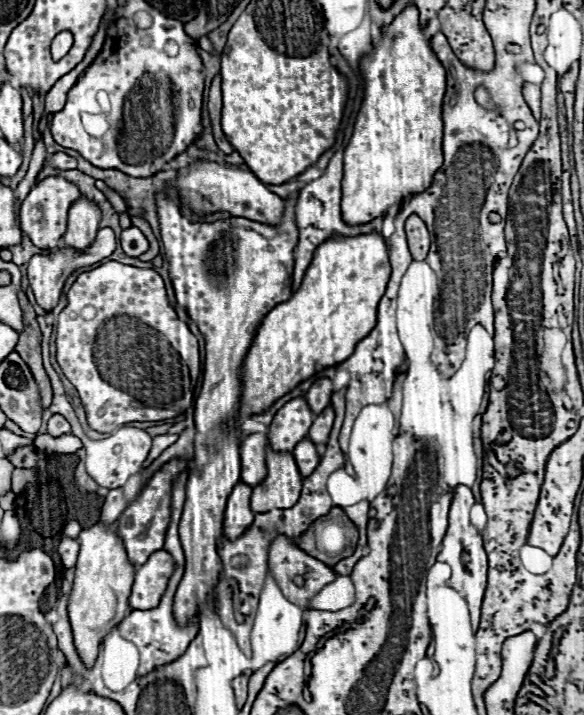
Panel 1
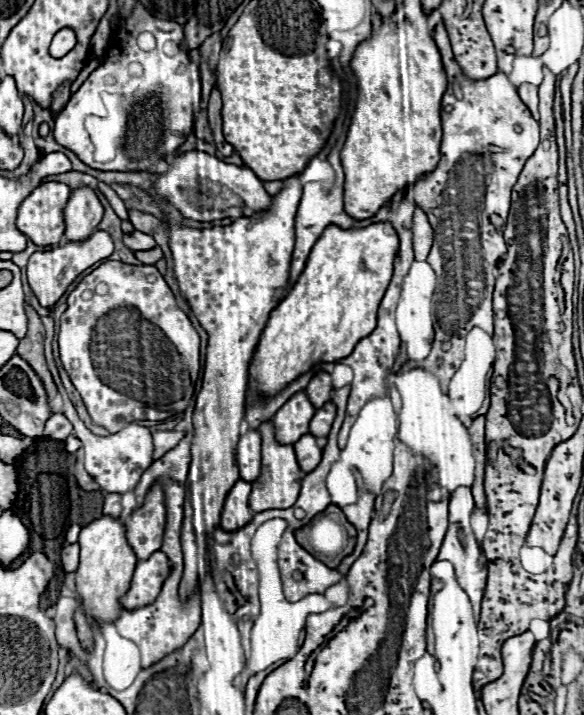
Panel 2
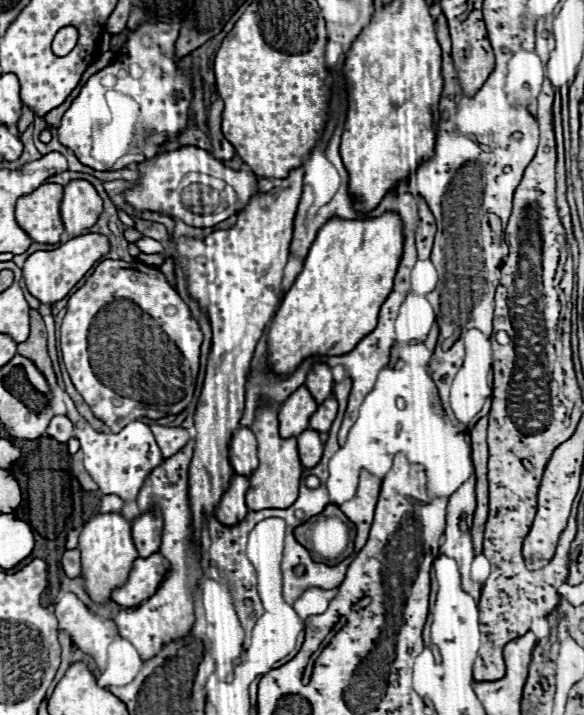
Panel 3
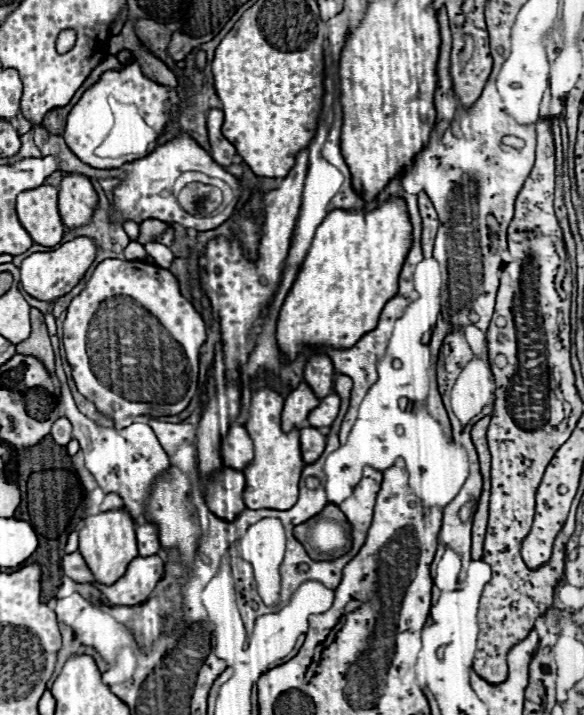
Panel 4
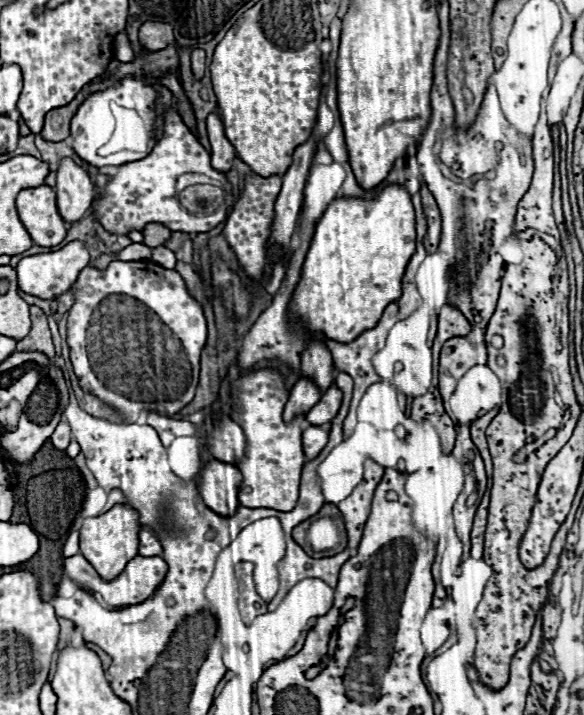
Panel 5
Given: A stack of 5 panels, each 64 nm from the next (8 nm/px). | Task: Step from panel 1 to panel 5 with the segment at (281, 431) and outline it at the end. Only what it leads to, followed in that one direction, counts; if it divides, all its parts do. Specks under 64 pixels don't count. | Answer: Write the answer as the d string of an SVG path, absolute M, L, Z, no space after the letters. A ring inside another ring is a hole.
M302 376L290 390L290 398L288 398L286 408L284 408L286 422L298 414L306 414L320 400L320 396L322 396L322 392L316 386L316 382L308 376Z

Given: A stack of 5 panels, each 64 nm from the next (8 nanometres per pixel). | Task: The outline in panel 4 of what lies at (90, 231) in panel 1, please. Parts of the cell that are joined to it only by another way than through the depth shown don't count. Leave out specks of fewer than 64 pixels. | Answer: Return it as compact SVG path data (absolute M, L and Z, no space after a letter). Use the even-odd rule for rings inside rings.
M68 172L58 186L58 208L62 222L68 228L84 226L90 222L98 204L98 196L94 192L88 176L80 172Z

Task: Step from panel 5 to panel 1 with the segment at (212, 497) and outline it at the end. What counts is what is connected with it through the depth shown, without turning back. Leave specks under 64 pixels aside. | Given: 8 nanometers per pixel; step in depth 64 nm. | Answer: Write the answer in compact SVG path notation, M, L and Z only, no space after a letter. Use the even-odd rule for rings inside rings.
M238 482L232 494L228 496L228 504L224 512L224 536L230 540L244 534L244 530L248 530L248 526L254 520L254 512L250 510L250 494L252 494L252 486Z

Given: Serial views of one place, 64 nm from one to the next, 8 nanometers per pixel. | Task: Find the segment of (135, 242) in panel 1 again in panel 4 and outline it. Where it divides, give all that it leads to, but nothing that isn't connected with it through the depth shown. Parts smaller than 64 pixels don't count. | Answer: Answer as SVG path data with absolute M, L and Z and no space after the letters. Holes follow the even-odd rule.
M150 242L150 244L144 244L144 248L146 248L148 256L152 256L158 266L170 268L170 264L174 260L174 254L172 254L172 250L168 246L164 246L160 242Z

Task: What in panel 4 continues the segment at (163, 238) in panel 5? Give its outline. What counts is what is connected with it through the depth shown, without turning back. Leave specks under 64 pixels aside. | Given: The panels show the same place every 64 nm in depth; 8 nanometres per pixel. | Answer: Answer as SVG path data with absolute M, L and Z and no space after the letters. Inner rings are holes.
M156 219L145 220L140 224L138 242L142 245L155 242L156 237L168 230L168 224Z

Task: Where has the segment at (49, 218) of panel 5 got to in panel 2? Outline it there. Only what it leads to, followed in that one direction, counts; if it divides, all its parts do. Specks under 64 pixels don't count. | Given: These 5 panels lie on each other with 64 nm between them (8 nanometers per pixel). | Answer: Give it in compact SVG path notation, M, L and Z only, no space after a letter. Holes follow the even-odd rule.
M60 182L40 184L18 206L18 228L38 246L52 246L64 234L64 206L70 188Z

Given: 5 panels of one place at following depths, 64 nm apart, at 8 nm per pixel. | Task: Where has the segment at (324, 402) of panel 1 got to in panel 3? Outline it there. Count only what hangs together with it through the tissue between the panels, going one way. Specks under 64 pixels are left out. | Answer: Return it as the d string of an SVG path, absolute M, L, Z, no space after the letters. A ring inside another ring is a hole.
M318 362L310 368L308 378L306 378L306 386L312 392L314 400L320 404L324 402L324 398L332 396L332 388L334 388L334 380L332 380L332 370L328 364Z

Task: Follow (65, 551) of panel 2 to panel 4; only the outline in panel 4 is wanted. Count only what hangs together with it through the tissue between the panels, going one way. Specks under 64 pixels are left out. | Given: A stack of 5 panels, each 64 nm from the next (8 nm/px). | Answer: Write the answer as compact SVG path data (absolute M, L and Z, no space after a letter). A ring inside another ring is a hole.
M78 552L66 554L66 556L62 558L62 570L64 570L64 574L66 574L68 578L72 578L74 582L82 582L82 584L92 584L92 582L94 582L92 572L88 570L84 558L82 558Z

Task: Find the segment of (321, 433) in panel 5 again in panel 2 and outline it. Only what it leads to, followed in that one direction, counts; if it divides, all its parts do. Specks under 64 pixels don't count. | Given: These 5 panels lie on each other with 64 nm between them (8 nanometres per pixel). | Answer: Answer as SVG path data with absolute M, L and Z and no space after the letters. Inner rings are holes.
M310 432L304 434L296 444L294 444L296 456L298 456L298 464L302 468L302 472L312 472L322 458L322 450L316 444L316 436L312 436Z

